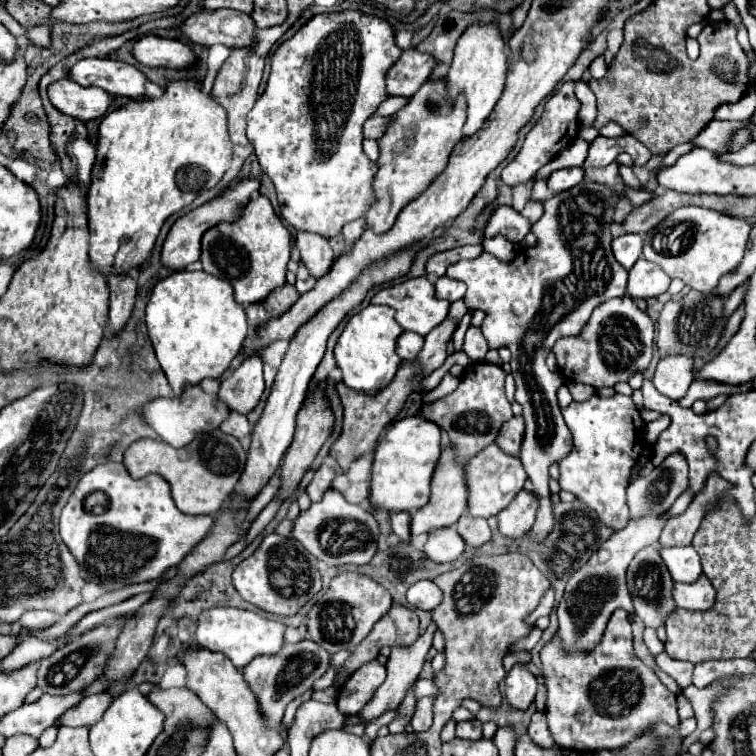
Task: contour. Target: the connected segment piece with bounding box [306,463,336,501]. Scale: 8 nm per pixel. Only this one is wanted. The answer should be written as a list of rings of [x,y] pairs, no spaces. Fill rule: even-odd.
[[[324,463],[320,469],[314,471],[314,479],[312,479],[310,485],[306,487],[306,491],[308,491],[308,495],[310,495],[312,501],[320,501],[322,493],[324,493],[326,489],[330,489],[330,481],[334,479],[334,475],[336,475],[336,471],[334,471],[332,467],[328,467],[326,463]]]

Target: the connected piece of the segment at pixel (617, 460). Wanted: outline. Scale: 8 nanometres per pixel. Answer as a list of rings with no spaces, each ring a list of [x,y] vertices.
[[[594,395],[588,401],[572,401],[566,409],[562,409],[562,417],[574,435],[574,447],[570,455],[560,461],[560,487],[574,493],[576,499],[586,507],[594,509],[600,521],[612,531],[624,529],[630,517],[626,505],[626,487],[630,483],[636,459],[644,447],[646,423],[642,421],[638,407],[628,395]]]

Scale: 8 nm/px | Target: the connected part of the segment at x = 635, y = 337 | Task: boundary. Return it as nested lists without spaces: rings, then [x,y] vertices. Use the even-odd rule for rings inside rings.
[[[624,295],[604,301],[594,309],[586,329],[578,337],[562,337],[554,345],[558,371],[568,381],[586,383],[592,387],[614,387],[618,381],[628,381],[636,371],[644,371],[652,359],[654,323],[636,307],[636,303]]]

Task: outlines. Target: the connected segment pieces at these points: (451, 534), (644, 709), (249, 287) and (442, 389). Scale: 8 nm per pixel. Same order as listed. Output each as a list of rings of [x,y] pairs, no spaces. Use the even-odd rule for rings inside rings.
[[[442,527],[428,535],[428,541],[424,545],[426,557],[430,557],[436,563],[448,563],[458,559],[462,551],[466,549],[466,543],[462,537],[458,537],[458,531],[454,527]]]
[[[617,609],[606,625],[598,647],[590,653],[568,653],[555,636],[542,647],[542,673],[546,679],[546,717],[558,747],[568,751],[618,749],[646,727],[666,721],[678,725],[676,695],[634,653],[628,613]]]
[[[258,195],[256,199],[248,201],[246,207],[242,207],[240,215],[232,223],[218,223],[216,227],[210,227],[202,235],[202,257],[200,257],[204,271],[212,273],[216,277],[226,279],[234,287],[234,295],[238,303],[256,303],[262,301],[272,289],[286,283],[286,263],[290,261],[290,233],[286,225],[280,221],[280,217],[274,213],[272,203],[266,195]]]
[[[447,372],[441,383],[422,399],[422,405],[432,403],[455,391],[460,383],[458,377],[453,377],[450,372]]]

